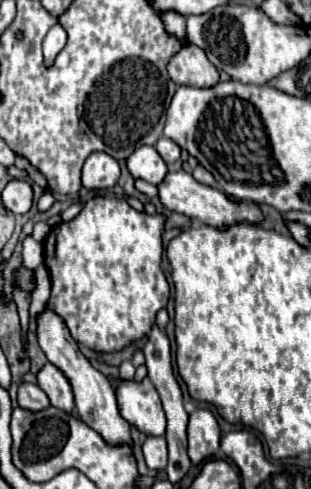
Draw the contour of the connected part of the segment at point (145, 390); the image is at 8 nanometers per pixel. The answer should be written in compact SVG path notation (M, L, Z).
M145 378L143 382L115 380L115 392L119 412L131 426L137 426L145 434L163 436L167 420L159 394L149 378Z

